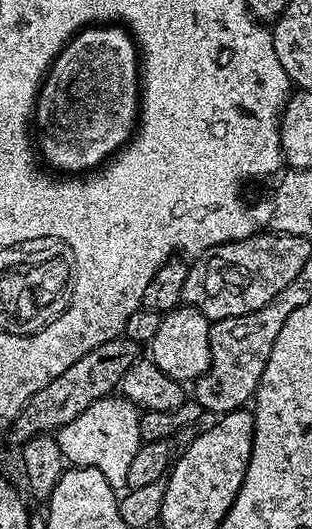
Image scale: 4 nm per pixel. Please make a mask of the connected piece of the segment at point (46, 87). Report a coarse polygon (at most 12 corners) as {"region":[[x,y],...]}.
{"region":[[120,24],[79,30],[40,83],[38,154],[80,176],[140,121]]}

